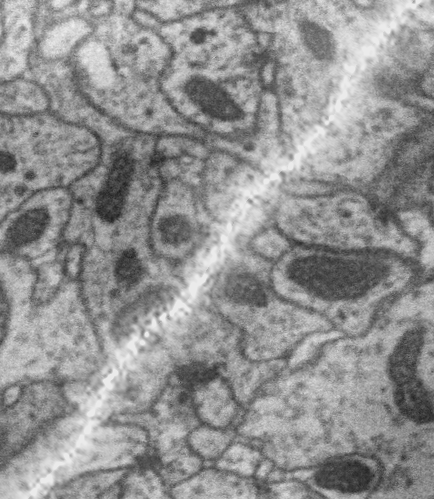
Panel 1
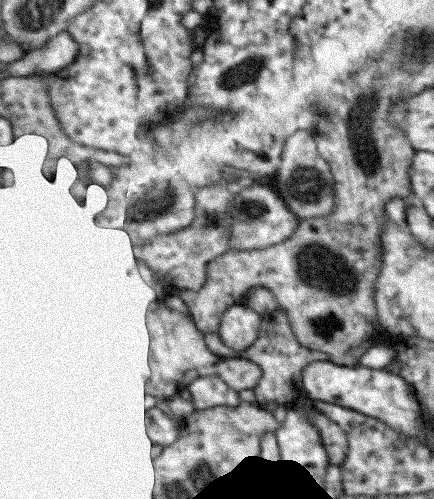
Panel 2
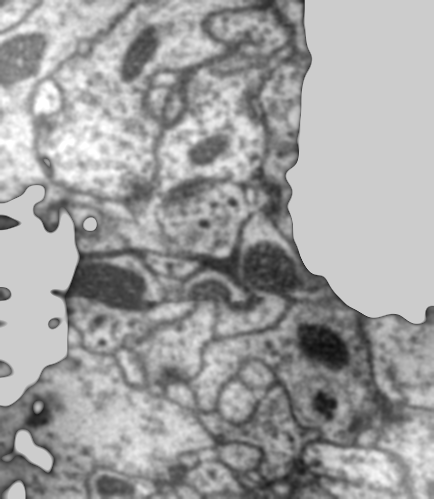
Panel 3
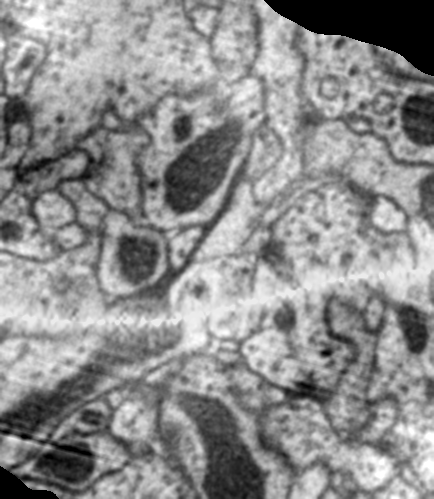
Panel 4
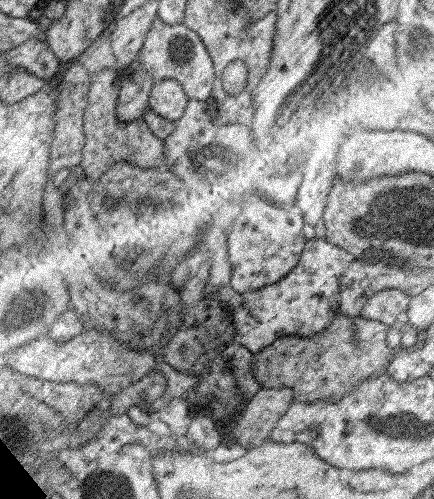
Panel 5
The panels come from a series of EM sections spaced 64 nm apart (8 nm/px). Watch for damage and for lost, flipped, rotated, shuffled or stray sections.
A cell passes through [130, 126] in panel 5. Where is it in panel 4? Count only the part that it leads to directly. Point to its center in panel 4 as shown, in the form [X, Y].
[111, 177]

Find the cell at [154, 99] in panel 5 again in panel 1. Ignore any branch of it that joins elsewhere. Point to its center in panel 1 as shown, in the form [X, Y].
[210, 399]

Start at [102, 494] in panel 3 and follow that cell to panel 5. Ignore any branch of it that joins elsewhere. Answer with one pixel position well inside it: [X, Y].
[19, 85]

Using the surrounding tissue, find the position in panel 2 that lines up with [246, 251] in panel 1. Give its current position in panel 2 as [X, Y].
[211, 182]

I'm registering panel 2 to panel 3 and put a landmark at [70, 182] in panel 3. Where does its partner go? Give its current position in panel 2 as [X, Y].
[88, 136]

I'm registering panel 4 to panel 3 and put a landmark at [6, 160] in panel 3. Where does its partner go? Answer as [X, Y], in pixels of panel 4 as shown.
[356, 146]

